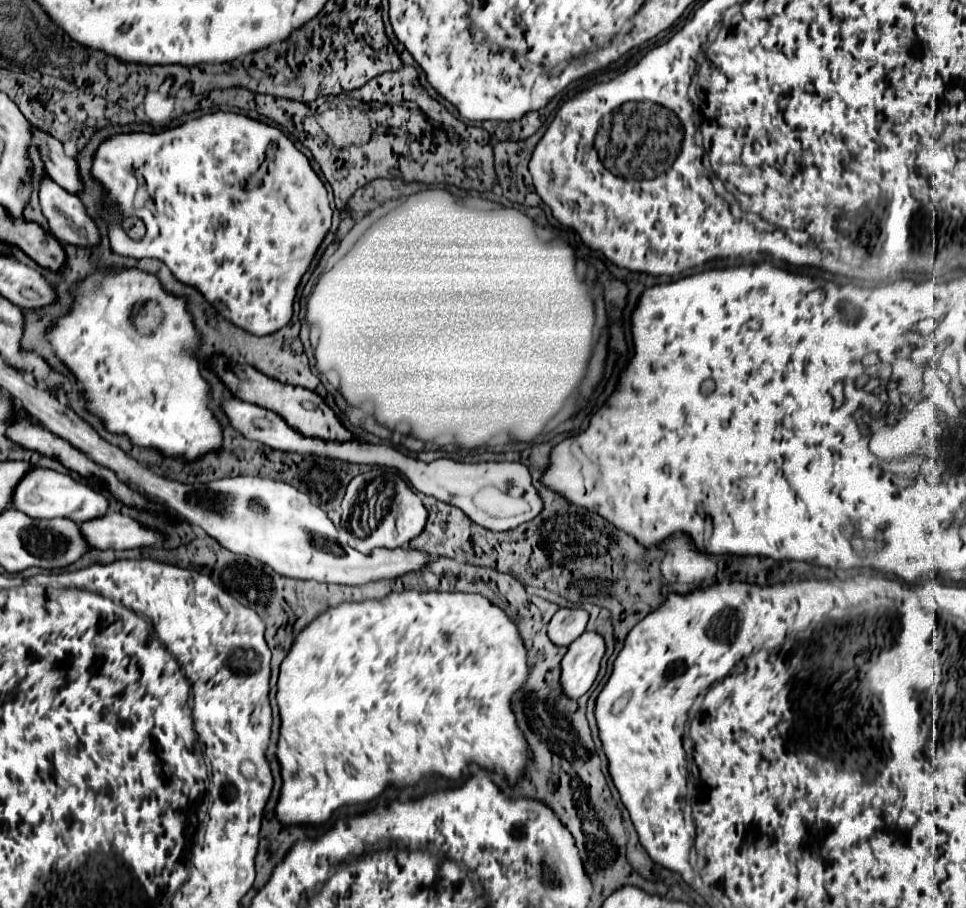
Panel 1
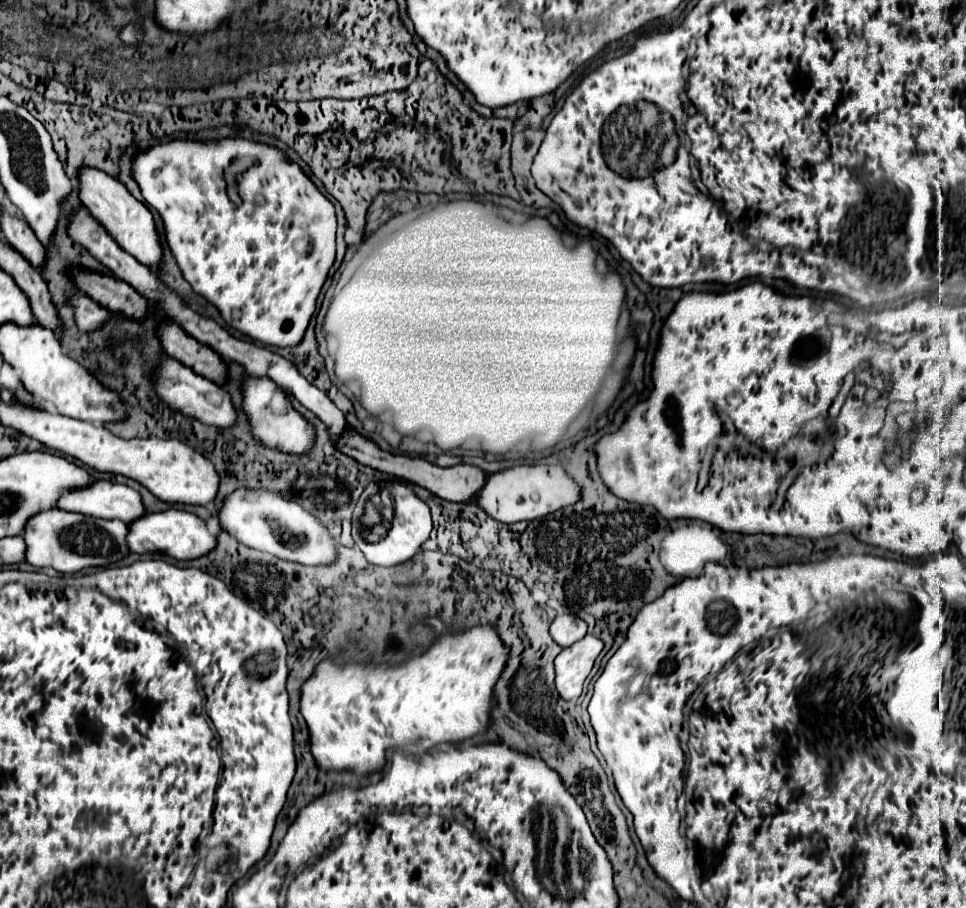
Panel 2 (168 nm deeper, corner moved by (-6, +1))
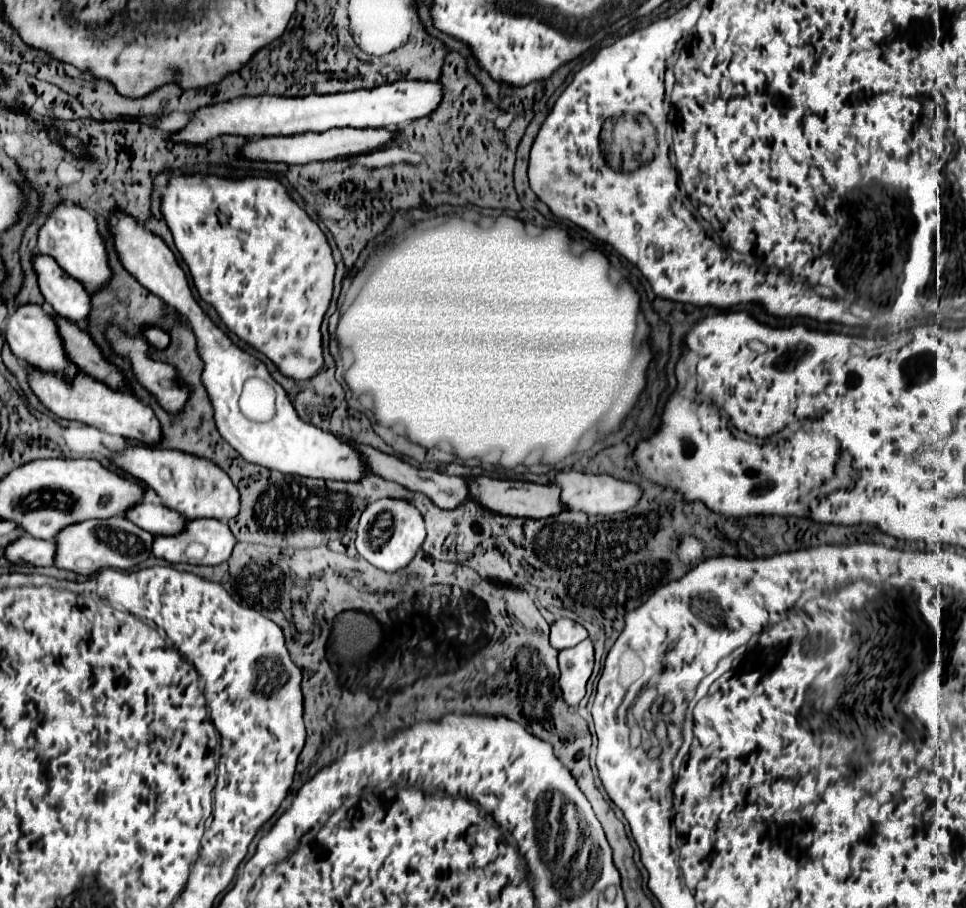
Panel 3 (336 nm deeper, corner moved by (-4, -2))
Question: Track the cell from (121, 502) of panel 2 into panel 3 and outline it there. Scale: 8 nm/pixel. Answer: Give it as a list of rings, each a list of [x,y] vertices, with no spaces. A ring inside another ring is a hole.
[[[139,502],[137,506],[131,506],[125,512],[127,520],[133,520],[135,526],[151,532],[151,534],[177,534],[177,530],[183,530],[185,526],[185,518],[169,508],[165,508],[163,504],[147,504],[147,502]]]

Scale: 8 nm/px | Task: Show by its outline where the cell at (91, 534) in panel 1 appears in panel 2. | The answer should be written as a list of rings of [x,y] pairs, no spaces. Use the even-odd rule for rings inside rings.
[[[169,509],[165,513],[149,513],[135,523],[129,525],[131,531],[127,535],[129,549],[133,553],[165,553],[177,561],[191,561],[211,553],[217,547],[217,537],[209,533],[205,521],[195,513],[183,509]]]

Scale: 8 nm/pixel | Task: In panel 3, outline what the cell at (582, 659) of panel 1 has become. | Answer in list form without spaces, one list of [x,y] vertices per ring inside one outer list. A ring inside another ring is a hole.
[[[587,638],[573,648],[559,652],[559,686],[563,690],[563,700],[569,706],[577,706],[585,696],[585,684],[593,672],[595,648]]]

